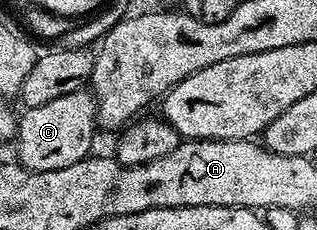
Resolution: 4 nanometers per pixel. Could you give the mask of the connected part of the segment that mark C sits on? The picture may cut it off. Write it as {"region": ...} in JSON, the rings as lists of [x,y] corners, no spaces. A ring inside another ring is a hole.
{"region":[[[89,90],[63,94],[63,98],[55,98],[55,102],[25,108],[17,121],[16,163],[32,172],[63,170],[94,151],[93,131],[98,128],[97,98]]]}

